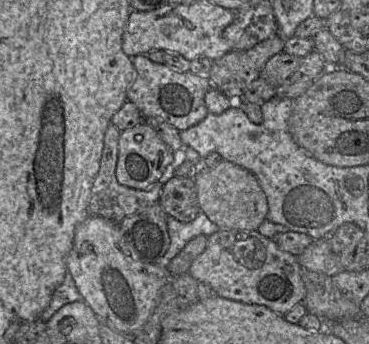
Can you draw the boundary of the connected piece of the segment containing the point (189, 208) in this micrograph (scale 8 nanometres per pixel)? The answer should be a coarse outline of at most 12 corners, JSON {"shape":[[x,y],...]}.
{"shape":[[173,174],[158,202],[182,223],[201,211],[194,179]]}

